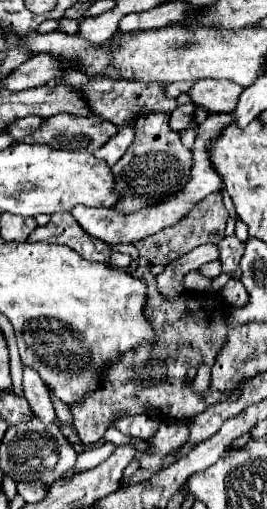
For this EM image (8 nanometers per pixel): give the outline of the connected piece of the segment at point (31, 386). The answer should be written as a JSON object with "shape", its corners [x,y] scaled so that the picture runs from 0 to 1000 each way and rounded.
{"shape":[[[90,725],[90,780],[105,784],[127,815],[165,831],[165,835],[202,835],[210,831],[210,804],[187,784],[187,768],[172,752],[157,752],[157,741],[135,729]]]}

